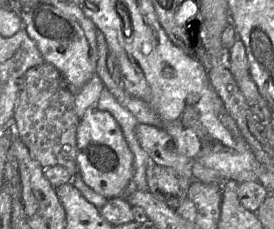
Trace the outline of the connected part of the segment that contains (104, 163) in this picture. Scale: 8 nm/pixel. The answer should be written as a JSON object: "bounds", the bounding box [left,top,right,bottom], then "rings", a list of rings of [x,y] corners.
{"bounds":[77,109,134,199],"rings":[[[88,109],[77,128],[77,173],[96,193],[109,199],[120,196],[134,174],[134,156],[115,118],[107,111]]]}

